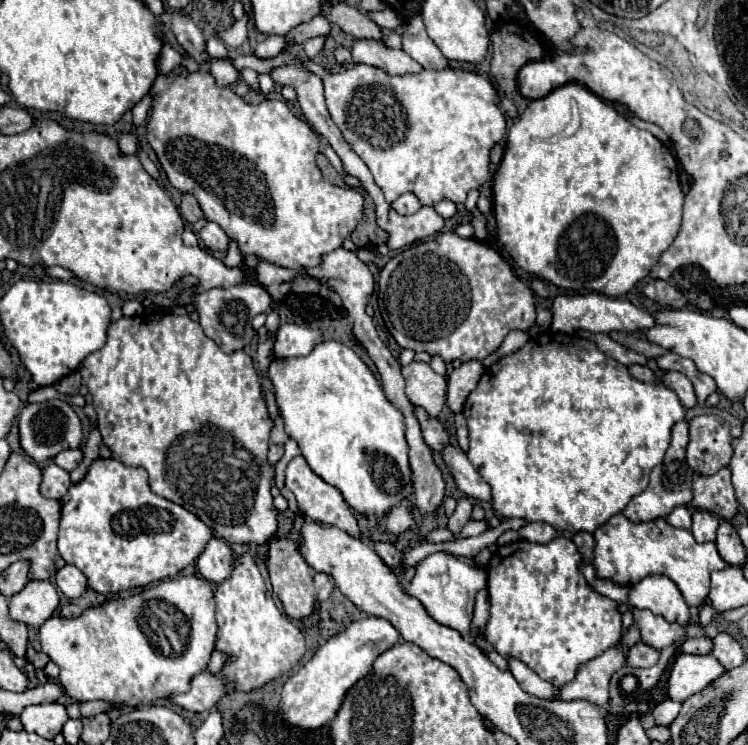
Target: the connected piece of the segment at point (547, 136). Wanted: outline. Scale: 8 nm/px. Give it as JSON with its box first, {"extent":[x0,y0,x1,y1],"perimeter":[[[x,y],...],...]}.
{"extent":[493,83,683,296],"perimeter":[[[568,83],[557,90],[553,90],[549,96],[531,100],[527,110],[515,120],[508,131],[501,166],[495,176],[493,184],[493,200],[495,200],[495,220],[497,220],[497,236],[499,242],[505,246],[505,250],[511,254],[511,258],[527,272],[545,278],[559,288],[577,290],[577,292],[603,292],[605,296],[621,296],[627,294],[639,280],[643,280],[651,268],[657,264],[659,256],[671,246],[679,232],[681,224],[681,210],[683,210],[683,192],[679,186],[677,176],[677,160],[669,152],[669,148],[659,142],[651,132],[639,130],[633,124],[629,124],[613,106],[609,106],[605,100],[589,92],[587,88],[577,83]]]}

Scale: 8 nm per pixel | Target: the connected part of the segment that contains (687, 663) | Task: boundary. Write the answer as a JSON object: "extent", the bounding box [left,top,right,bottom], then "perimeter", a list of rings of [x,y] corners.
{"extent":[669,654,723,702],"perimeter":[[[679,654],[669,676],[669,698],[683,702],[717,680],[723,672],[723,664],[713,654]]]}

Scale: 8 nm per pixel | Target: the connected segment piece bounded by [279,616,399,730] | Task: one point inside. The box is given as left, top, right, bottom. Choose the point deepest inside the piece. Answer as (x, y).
(311, 697)

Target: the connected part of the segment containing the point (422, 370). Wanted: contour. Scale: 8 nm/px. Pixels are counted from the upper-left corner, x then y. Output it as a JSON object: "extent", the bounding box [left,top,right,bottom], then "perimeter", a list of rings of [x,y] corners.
{"extent":[403,362,447,418],"perimeter":[[[411,362],[409,366],[403,366],[403,376],[407,376],[405,394],[411,404],[423,408],[429,418],[437,418],[445,406],[447,380],[433,372],[427,362]]]}

